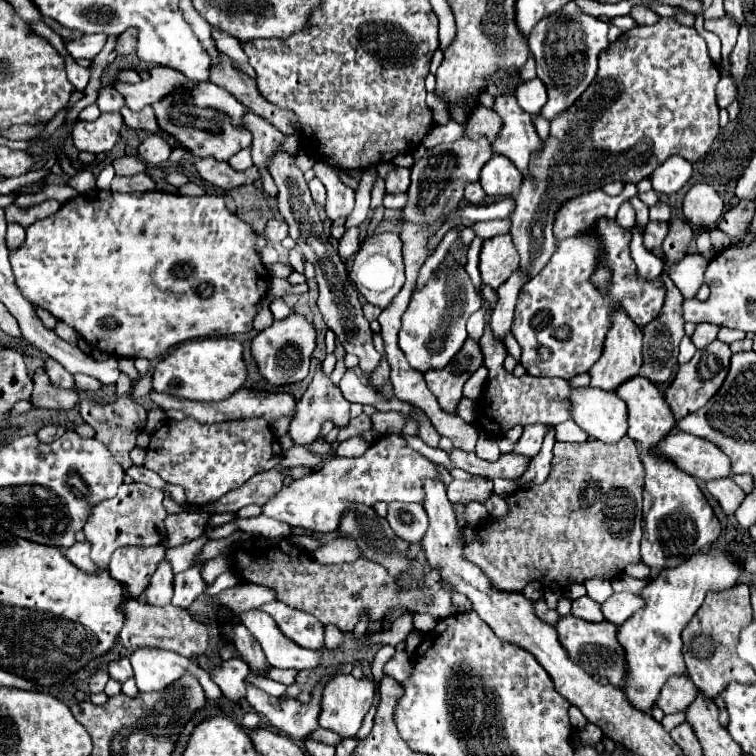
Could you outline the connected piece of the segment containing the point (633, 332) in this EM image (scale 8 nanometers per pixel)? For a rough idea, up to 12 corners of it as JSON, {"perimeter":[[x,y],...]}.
{"perimeter":[[613,314],[591,386],[615,392],[639,374],[641,328]]}

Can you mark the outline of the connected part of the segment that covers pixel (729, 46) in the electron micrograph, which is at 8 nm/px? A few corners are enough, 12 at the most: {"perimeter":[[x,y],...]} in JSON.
{"perimeter":[[729,14],[705,20],[705,30],[721,38],[720,71],[729,64],[739,24]]}

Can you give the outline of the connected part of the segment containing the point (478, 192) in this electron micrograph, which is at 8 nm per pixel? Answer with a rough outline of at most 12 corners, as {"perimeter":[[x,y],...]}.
{"perimeter":[[479,182],[465,188],[469,204],[483,204],[487,194]]}

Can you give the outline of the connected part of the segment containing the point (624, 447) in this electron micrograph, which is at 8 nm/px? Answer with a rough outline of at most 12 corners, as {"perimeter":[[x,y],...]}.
{"perimeter":[[555,442],[465,558],[499,590],[639,562],[637,444]]}

